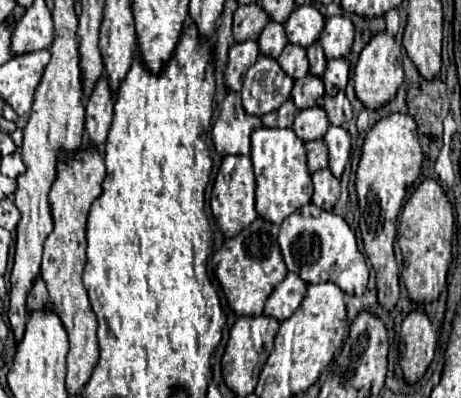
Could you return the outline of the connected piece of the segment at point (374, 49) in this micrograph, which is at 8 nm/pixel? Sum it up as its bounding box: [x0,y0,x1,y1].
[355,32,403,108]

